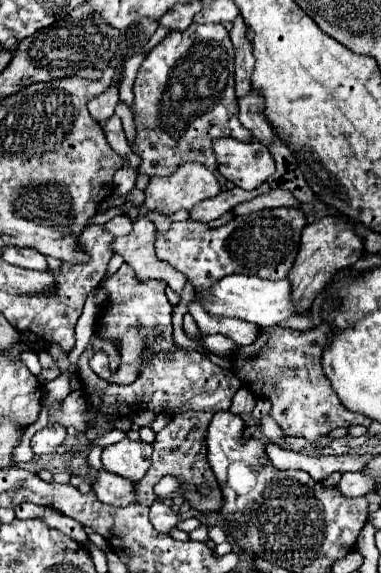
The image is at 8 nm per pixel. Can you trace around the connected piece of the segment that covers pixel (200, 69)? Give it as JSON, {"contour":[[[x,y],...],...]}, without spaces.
{"contour":[[[190,24],[184,32],[170,32],[158,46],[154,46],[154,50],[142,62],[138,76],[136,76],[136,82],[134,82],[132,112],[134,112],[134,120],[136,120],[136,138],[132,142],[132,150],[142,158],[142,162],[138,166],[138,174],[146,174],[150,178],[152,176],[168,176],[170,172],[174,172],[174,168],[178,168],[178,164],[184,164],[186,160],[200,162],[200,164],[206,164],[206,168],[216,170],[218,162],[216,162],[214,152],[212,152],[212,138],[230,136],[230,138],[236,138],[242,142],[250,142],[252,140],[250,132],[246,128],[242,128],[242,124],[238,122],[238,100],[234,94],[234,50],[232,50],[232,42],[230,42],[226,28],[222,24]]]}

